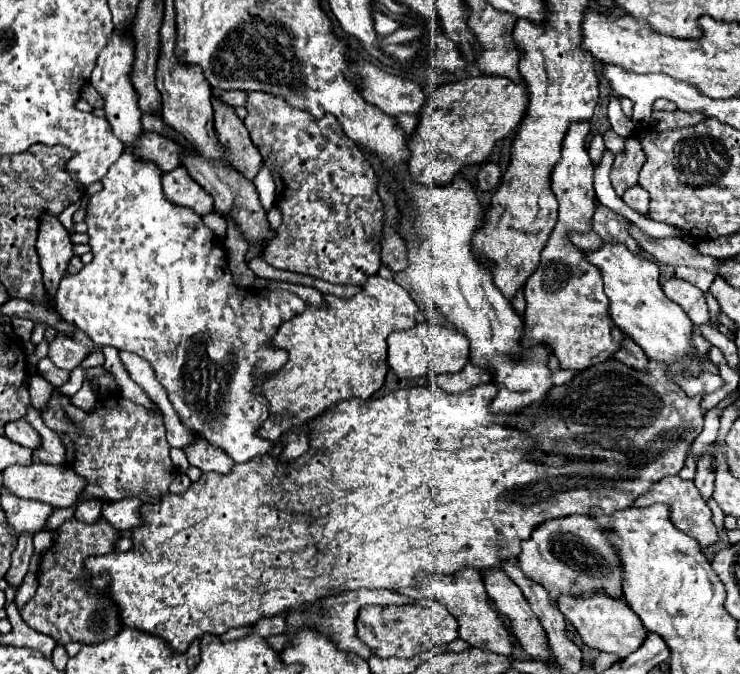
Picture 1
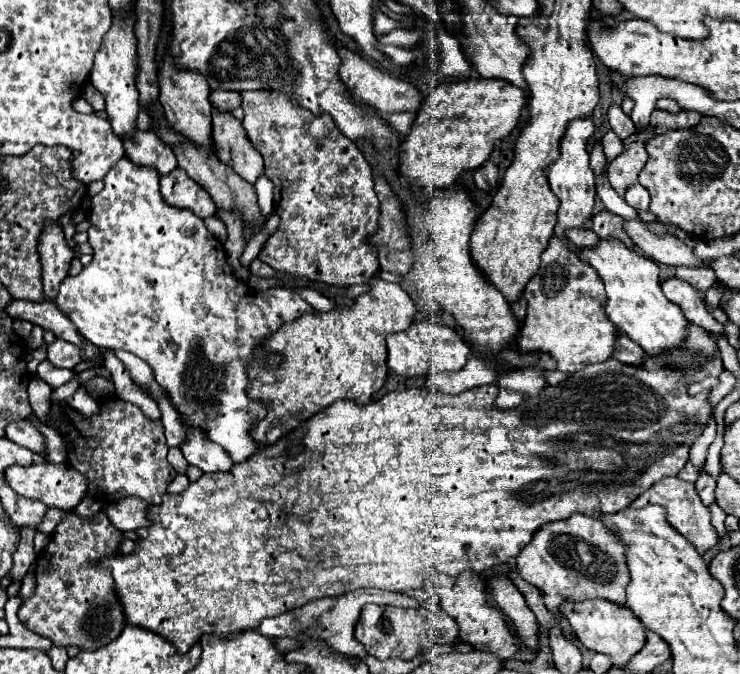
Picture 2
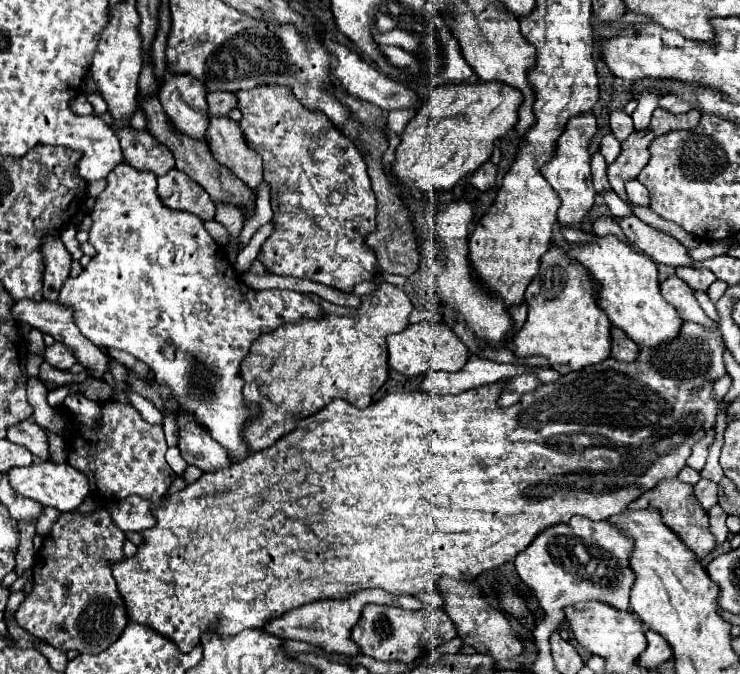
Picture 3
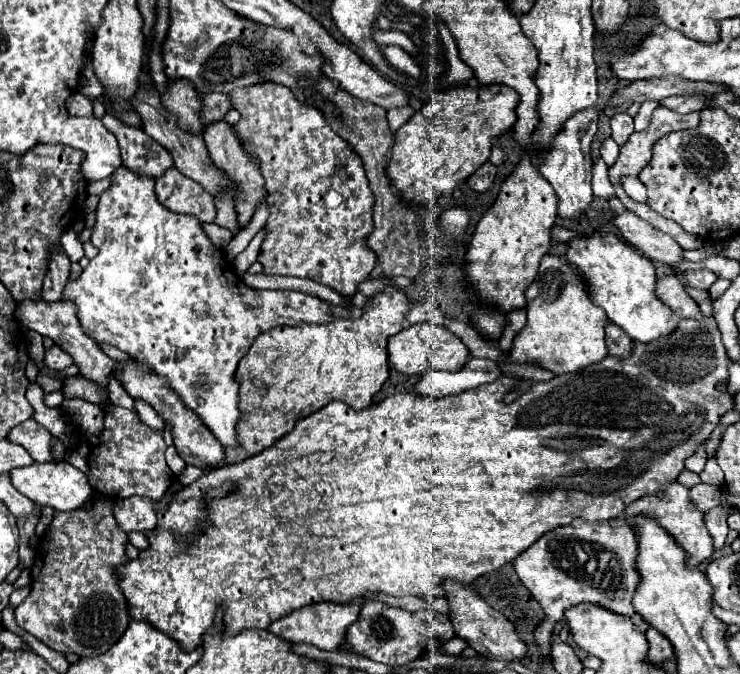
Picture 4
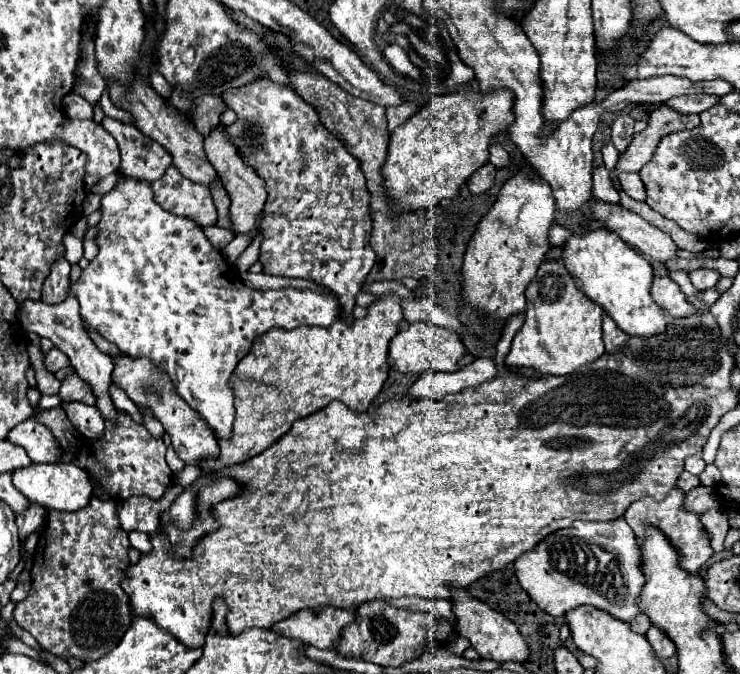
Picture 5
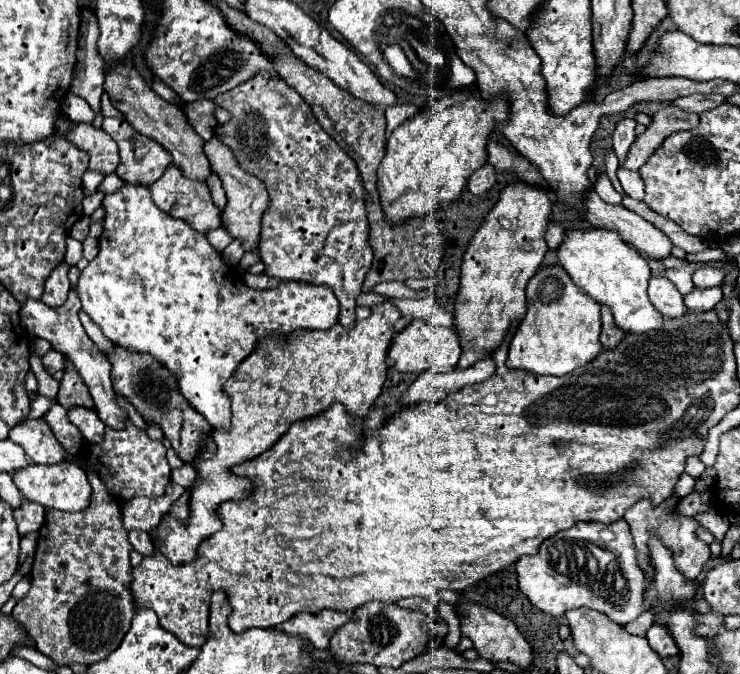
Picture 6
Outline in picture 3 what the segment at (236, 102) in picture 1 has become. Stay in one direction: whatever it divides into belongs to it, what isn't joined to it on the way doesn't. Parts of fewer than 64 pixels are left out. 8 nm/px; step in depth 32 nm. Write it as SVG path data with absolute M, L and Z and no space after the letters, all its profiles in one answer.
M212 92L206 96L208 102L208 116L226 116L232 108L236 108L234 94L228 92Z

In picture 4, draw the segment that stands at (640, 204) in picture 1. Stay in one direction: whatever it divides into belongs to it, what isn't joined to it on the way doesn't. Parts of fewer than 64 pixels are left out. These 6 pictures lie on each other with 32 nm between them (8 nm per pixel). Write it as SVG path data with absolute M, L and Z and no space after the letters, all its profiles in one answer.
M624 176L622 186L626 194L636 202L646 202L646 186L640 182L638 176Z

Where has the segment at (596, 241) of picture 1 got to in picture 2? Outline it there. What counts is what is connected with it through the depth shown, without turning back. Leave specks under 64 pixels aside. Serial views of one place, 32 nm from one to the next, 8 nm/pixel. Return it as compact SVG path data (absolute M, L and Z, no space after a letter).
M572 228L564 232L566 238L574 244L574 246L596 246L596 242L600 240L592 230L580 230L580 228Z

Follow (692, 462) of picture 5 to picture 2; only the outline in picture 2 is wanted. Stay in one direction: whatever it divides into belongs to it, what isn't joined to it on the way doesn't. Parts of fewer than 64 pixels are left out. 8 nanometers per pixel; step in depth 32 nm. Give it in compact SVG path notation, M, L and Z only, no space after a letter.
M712 420L712 424L708 424L708 428L702 432L702 436L696 440L696 444L692 444L690 448L690 464L694 464L694 468L702 468L706 454L708 454L708 446L714 442L716 438L716 422Z

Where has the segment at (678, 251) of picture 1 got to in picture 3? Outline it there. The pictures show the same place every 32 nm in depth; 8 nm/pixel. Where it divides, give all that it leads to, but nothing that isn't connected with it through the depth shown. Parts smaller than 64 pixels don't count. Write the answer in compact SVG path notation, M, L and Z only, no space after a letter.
M634 214L618 218L618 224L628 238L628 242L638 248L642 254L652 258L658 264L668 264L668 266L688 266L692 264L692 258L688 258L688 250L672 236L662 234L660 230L648 226Z

